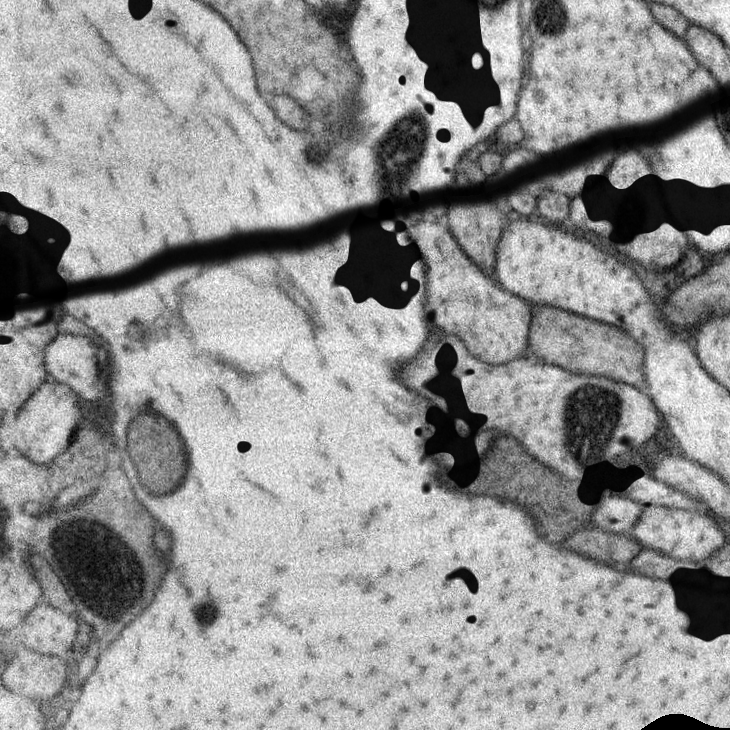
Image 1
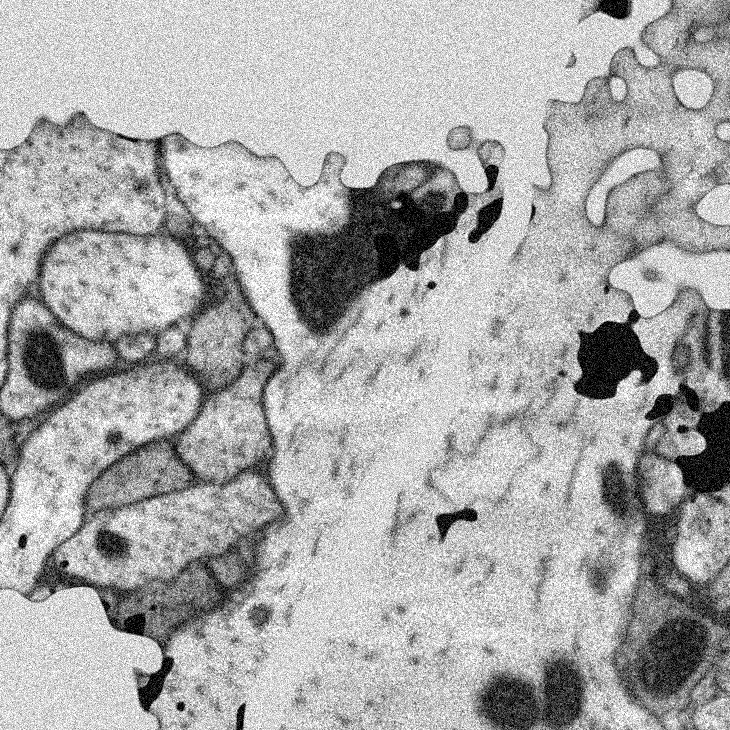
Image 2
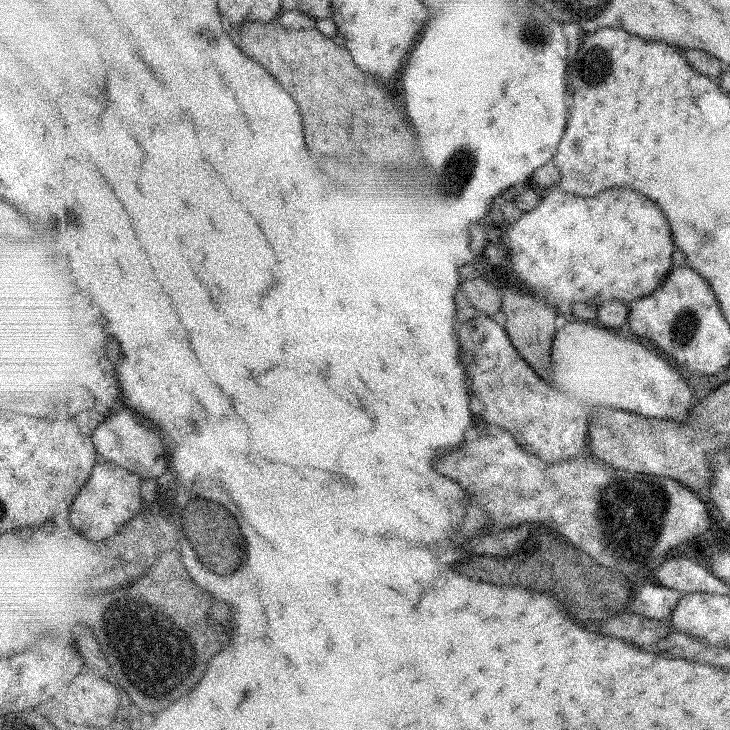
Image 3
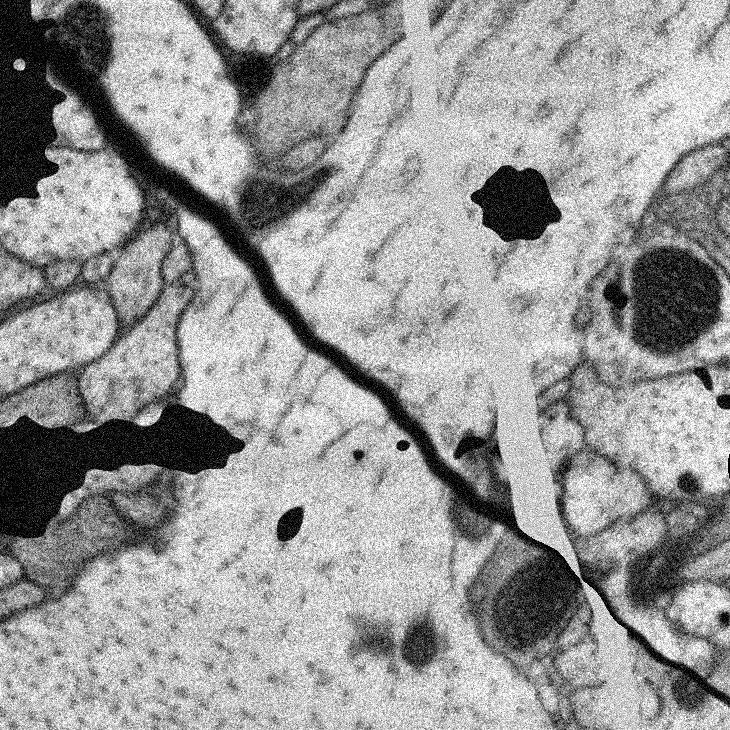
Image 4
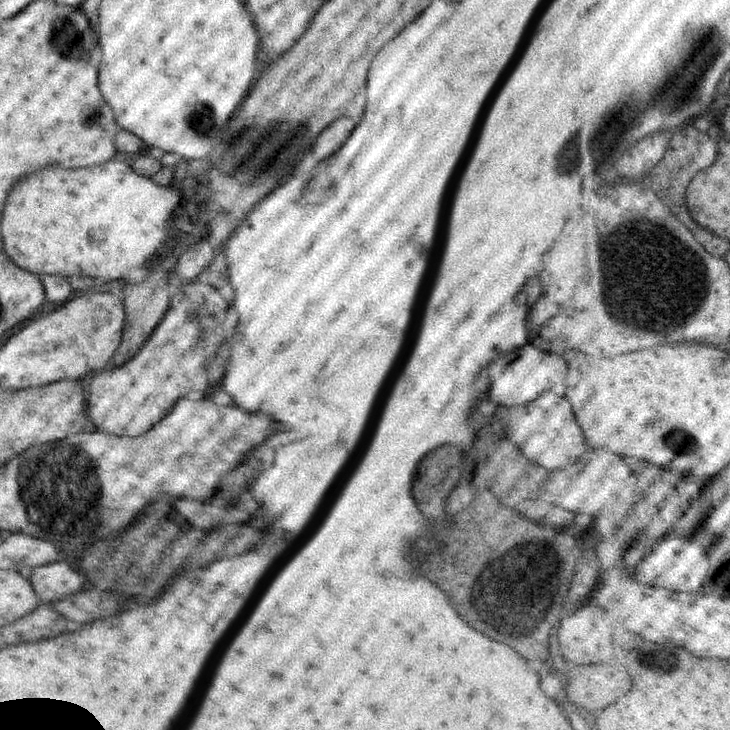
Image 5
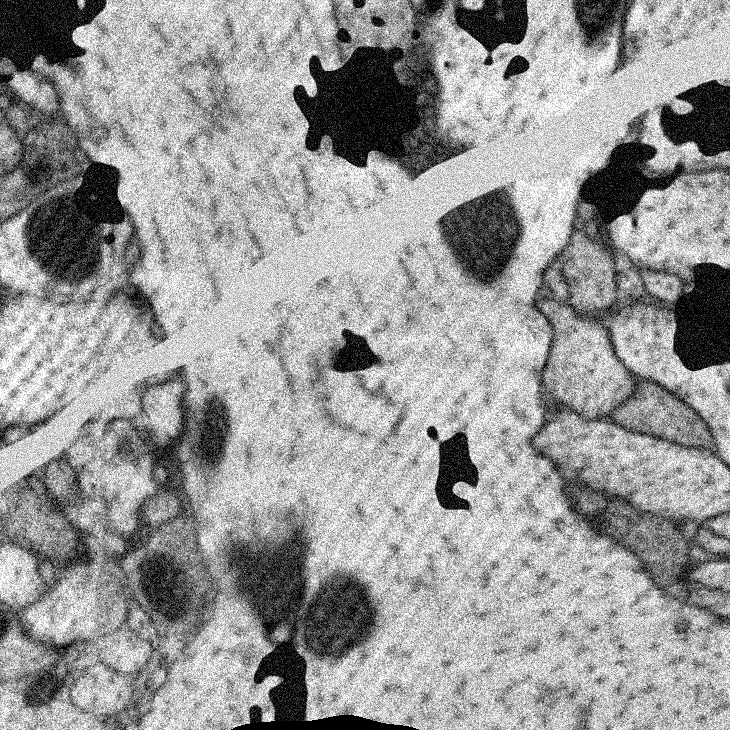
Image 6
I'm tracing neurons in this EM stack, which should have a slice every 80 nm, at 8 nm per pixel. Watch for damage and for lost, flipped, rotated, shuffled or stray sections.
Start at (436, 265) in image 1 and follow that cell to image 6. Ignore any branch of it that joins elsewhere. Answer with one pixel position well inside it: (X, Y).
(586, 376)

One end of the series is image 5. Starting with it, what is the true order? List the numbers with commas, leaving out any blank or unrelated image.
5, 3, 1, 4, 2, 6

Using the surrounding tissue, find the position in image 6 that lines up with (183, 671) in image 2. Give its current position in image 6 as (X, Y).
(619, 602)

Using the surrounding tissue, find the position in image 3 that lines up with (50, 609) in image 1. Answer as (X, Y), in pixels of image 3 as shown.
(94, 679)

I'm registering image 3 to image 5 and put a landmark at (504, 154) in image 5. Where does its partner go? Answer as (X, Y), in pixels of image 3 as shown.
(140, 221)

